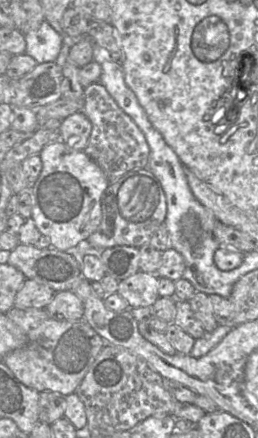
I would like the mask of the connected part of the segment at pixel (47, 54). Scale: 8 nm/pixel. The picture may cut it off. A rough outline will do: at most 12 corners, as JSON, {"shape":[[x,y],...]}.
{"shape":[[45,19],[24,34],[26,54],[37,63],[56,61],[63,41],[85,36],[60,35]]}

